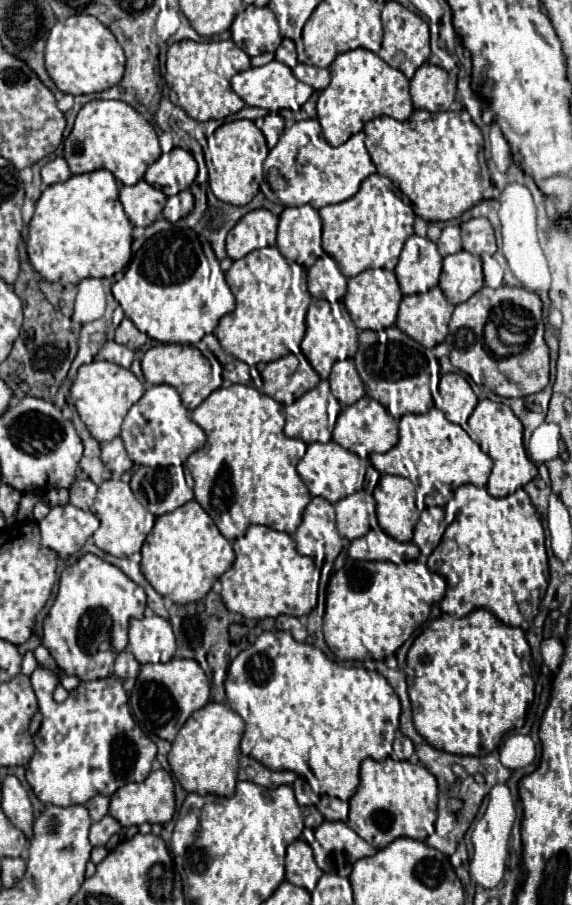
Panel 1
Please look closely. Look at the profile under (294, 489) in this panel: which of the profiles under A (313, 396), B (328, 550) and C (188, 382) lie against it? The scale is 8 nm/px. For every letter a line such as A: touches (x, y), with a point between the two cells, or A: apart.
A: touches (284, 426)
B: touches (303, 513)
C: touches (206, 398)

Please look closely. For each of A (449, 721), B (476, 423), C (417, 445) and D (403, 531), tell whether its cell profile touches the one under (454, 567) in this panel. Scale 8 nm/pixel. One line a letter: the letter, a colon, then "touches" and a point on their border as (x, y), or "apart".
A: touches (487, 610)
B: touches (502, 496)
C: touches (471, 484)
D: apart

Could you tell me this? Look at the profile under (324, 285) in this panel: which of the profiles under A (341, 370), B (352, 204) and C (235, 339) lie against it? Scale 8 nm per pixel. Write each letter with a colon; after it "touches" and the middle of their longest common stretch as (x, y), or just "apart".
A: apart
B: touches (337, 264)
C: touches (307, 284)

